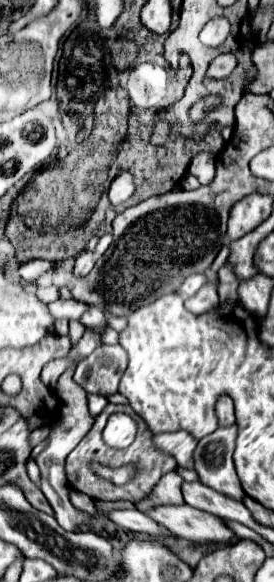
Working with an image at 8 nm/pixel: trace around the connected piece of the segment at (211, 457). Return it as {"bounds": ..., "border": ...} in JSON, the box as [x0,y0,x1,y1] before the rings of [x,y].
{"bounds":[195,424,245,500],"border":[[[237,424],[215,430],[213,434],[199,440],[195,450],[195,472],[205,486],[211,486],[217,492],[223,492],[235,500],[245,496],[235,466],[233,450],[237,440]]]}

